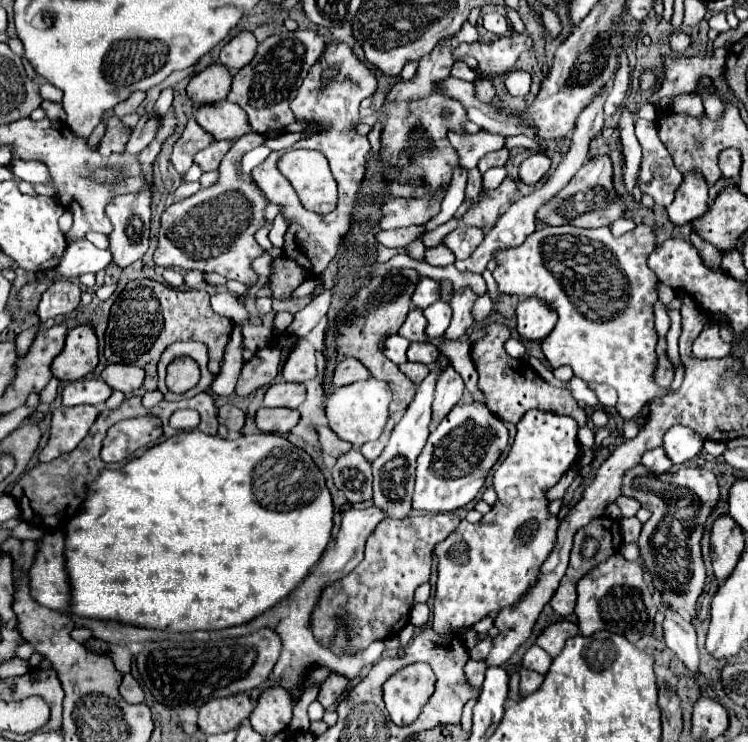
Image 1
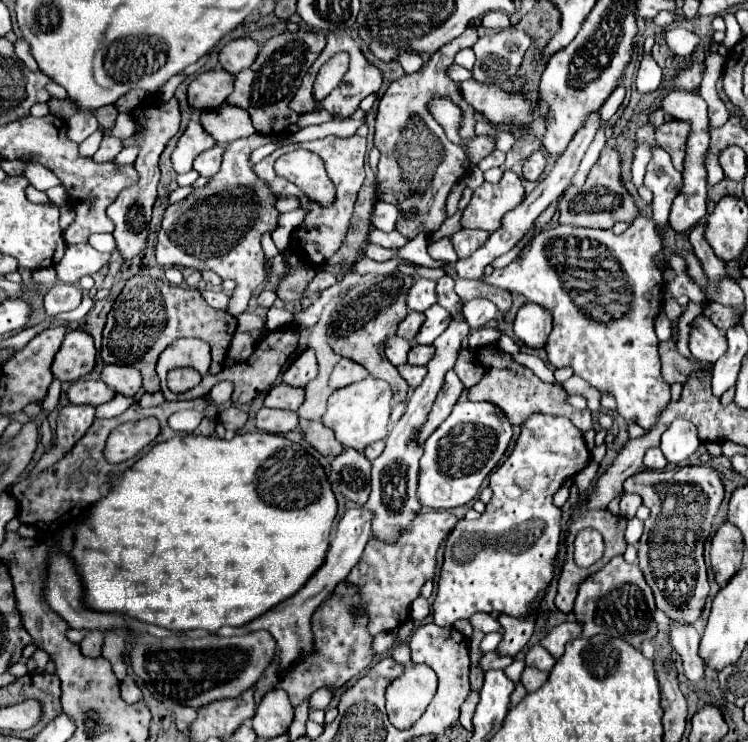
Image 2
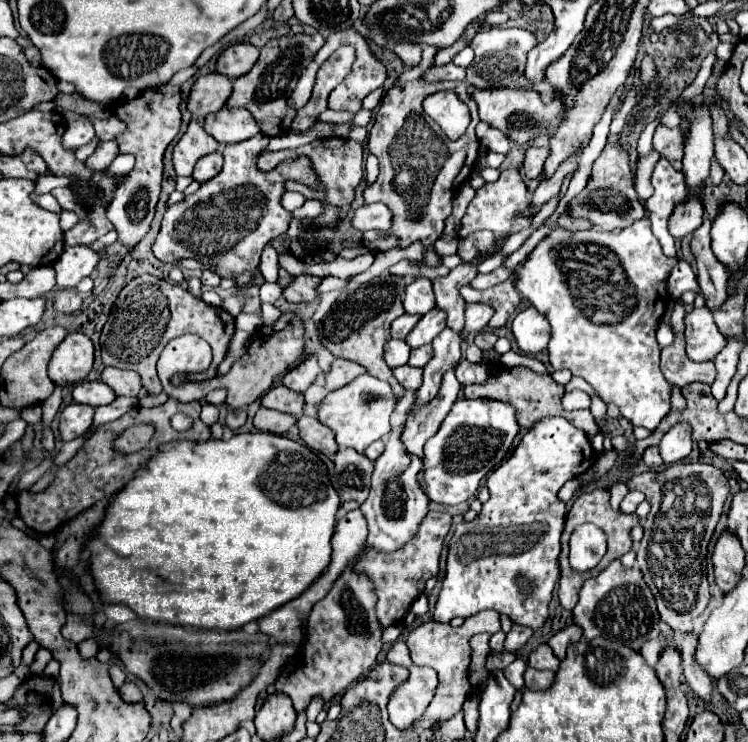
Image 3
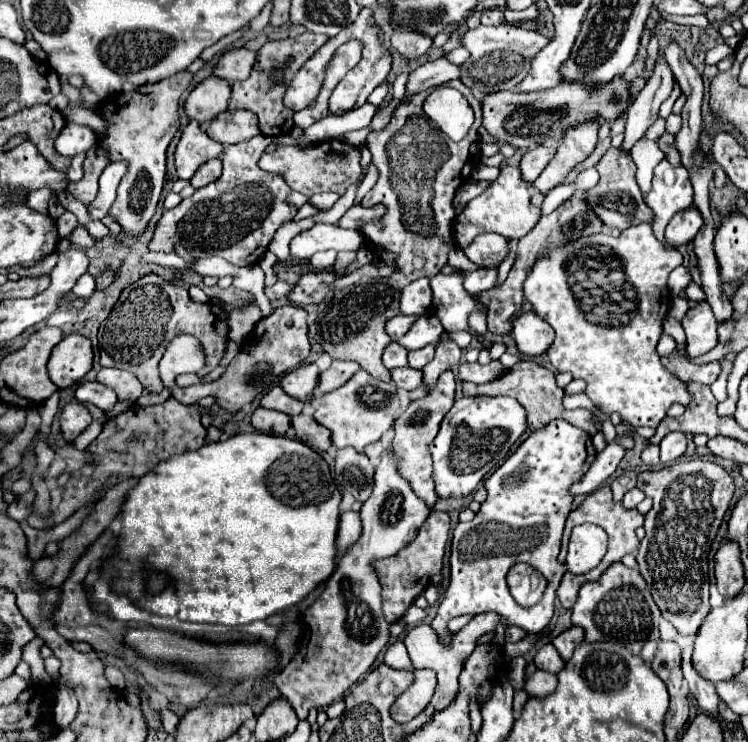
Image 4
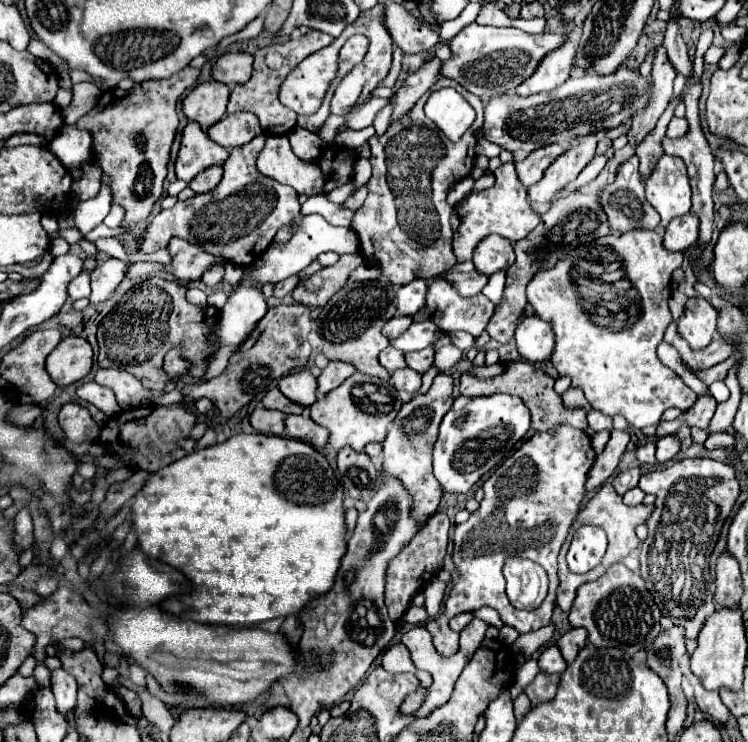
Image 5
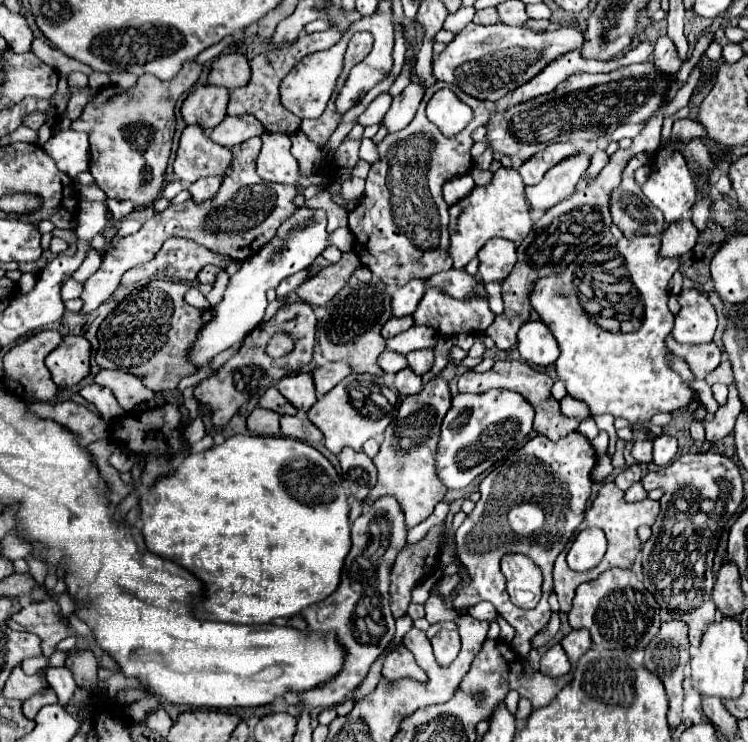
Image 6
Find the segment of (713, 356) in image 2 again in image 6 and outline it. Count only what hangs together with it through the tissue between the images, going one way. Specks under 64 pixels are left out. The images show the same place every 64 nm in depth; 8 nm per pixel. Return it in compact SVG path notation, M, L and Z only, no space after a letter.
M682 288L680 312L674 316L672 336L676 342L704 344L712 342L716 332L716 312L708 298L698 288Z

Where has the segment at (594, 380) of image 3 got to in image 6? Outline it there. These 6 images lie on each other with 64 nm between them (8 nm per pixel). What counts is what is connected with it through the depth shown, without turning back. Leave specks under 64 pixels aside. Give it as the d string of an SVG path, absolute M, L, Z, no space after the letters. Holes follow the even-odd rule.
M608 236L608 238L604 238L604 242L600 242L596 252L594 250L584 250L584 254L580 254L580 258L576 258L576 262L572 262L572 266L568 266L568 270L564 274L558 274L558 276L552 276L552 278L542 278L540 282L536 282L536 286L532 290L532 296L530 296L532 308L540 314L540 320L552 330L552 334L558 340L560 350L562 350L560 358L556 360L558 378L566 384L566 390L568 390L568 394L572 398L582 400L582 402L588 404L592 416L612 414L614 418L626 418L630 424L634 424L634 422L650 420L658 412L672 412L672 410L676 410L680 406L688 406L692 396L694 396L694 392L690 392L690 388L684 386L680 374L676 370L672 370L672 366L670 366L670 350L666 348L666 336L668 336L668 332L672 328L672 314L670 314L668 304L666 304L668 296L670 296L668 280L678 270L680 260L660 258L658 250L660 250L660 238L640 236L640 238L634 238L634 240L628 240L628 238L616 240L614 236ZM454 268L448 272L434 274L432 278L426 280L426 284L430 288L438 288L440 292L444 292L452 298L464 298L468 294L468 286L472 286L472 282L478 282L478 278L470 276L468 272L454 270Z

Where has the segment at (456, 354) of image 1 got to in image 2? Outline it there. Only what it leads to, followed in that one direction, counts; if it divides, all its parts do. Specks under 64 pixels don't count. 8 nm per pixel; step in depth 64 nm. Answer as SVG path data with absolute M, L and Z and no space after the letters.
M464 350L464 354L460 354L460 358L456 360L454 372L458 374L466 388L472 388L484 376L484 366L468 350Z

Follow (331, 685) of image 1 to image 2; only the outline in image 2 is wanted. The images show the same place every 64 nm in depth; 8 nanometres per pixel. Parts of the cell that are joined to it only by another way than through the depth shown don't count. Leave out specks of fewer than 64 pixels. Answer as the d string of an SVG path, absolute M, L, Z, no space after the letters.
M316 690L316 694L312 694L312 698L310 698L310 710L328 708L330 700L332 700L332 694L328 694L328 690Z

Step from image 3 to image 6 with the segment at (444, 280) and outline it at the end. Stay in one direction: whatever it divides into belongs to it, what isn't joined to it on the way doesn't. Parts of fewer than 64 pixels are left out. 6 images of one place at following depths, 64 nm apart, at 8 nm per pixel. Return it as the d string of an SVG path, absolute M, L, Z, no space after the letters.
M432 288L426 290L424 298L420 300L420 304L414 312L414 324L416 326L430 326L440 336L446 336L446 338L456 336L456 334L472 334L472 336L484 334L492 320L494 320L494 314L490 312L490 306L486 300L476 300L476 298L454 300L454 298L448 298L446 294L440 294L438 290L432 290Z

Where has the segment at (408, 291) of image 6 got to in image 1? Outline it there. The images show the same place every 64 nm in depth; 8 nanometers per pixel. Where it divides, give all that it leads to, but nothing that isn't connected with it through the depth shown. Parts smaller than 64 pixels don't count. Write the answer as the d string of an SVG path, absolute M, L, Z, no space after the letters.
M420 278L420 282L416 284L416 290L412 294L412 304L416 308L424 310L430 304L434 304L436 300L440 300L440 282L436 282L432 278Z

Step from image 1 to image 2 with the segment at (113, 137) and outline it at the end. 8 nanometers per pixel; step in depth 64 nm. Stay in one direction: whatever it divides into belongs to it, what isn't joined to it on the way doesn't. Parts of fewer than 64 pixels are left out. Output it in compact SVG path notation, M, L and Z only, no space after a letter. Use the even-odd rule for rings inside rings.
M108 104L108 106L100 106L100 108L96 108L94 116L96 116L96 120L98 120L100 126L104 126L104 128L112 128L112 126L114 126L114 120L116 120L116 116L118 116L118 110L116 110L116 106ZM104 136L100 150L92 156L92 160L94 162L112 162L120 150L122 150L122 140L112 138L112 136Z

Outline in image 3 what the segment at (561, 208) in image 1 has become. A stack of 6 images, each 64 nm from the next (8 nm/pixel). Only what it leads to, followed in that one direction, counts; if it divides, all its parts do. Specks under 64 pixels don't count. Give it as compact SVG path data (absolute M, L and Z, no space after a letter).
M606 144L602 154L592 166L592 180L588 186L570 202L572 214L584 214L590 222L594 222L600 230L614 230L626 228L636 220L642 220L646 214L644 204L640 204L638 194L634 190L634 176L632 166L628 160L628 152L618 144Z

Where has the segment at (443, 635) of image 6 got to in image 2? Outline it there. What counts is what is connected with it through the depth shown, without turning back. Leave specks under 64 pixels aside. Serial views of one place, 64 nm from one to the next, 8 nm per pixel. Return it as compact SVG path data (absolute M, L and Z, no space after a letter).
M534 414L522 426L522 434L508 456L508 460L490 476L492 498L482 516L474 522L458 522L452 530L442 574L438 582L438 594L432 606L432 616L438 626L452 626L460 618L470 618L476 612L504 612L514 618L526 618L532 614L530 606L540 600L554 578L554 560L560 548L562 534L562 508L554 506L554 492L570 478L574 478L590 462L590 450L586 448L582 432L562 416Z

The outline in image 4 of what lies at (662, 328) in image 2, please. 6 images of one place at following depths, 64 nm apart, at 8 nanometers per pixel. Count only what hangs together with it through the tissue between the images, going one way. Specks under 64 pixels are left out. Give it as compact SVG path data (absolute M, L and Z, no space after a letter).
M662 334L660 342L658 342L658 354L662 358L668 358L674 352L674 348L676 348L676 342L672 342L672 338L668 338L666 334Z

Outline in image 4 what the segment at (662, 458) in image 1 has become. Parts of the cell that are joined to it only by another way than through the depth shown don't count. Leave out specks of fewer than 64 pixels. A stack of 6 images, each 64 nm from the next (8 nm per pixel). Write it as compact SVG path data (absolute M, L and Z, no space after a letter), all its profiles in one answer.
M646 444L646 448L642 450L640 458L648 466L658 466L660 464L660 460L658 460L658 446L656 444Z

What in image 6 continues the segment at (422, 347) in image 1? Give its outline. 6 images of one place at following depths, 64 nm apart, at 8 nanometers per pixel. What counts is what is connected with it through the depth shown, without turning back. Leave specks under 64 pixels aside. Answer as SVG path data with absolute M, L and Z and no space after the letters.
M416 350L412 354L406 356L408 358L408 366L418 374L424 376L426 372L430 372L432 364L434 364L434 354L432 350Z

